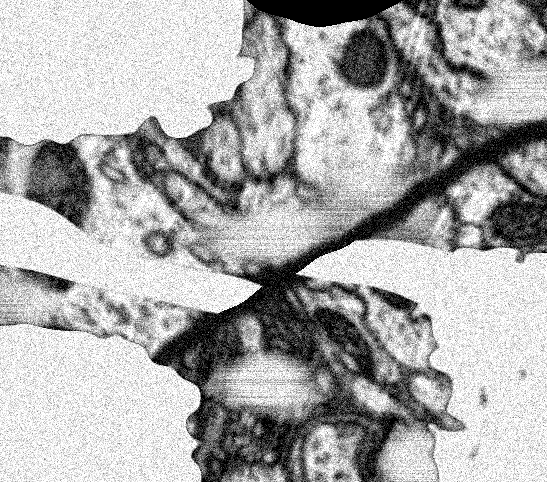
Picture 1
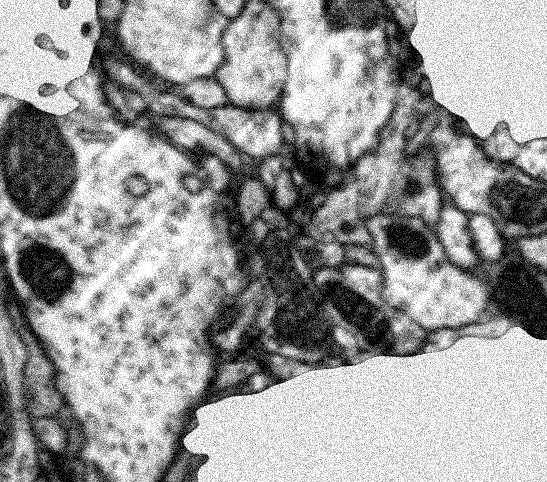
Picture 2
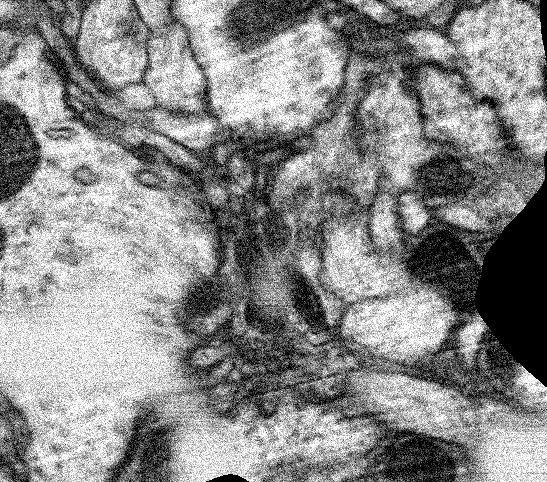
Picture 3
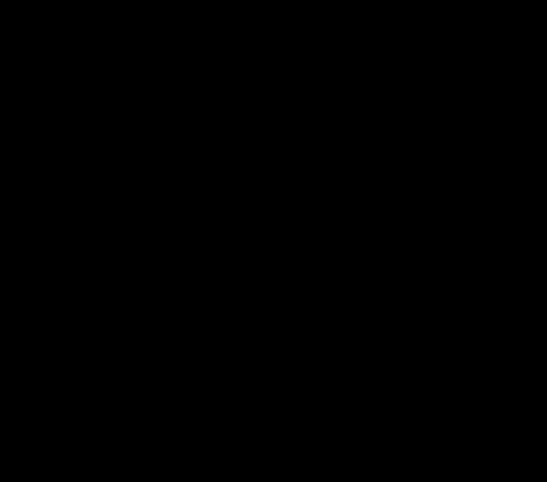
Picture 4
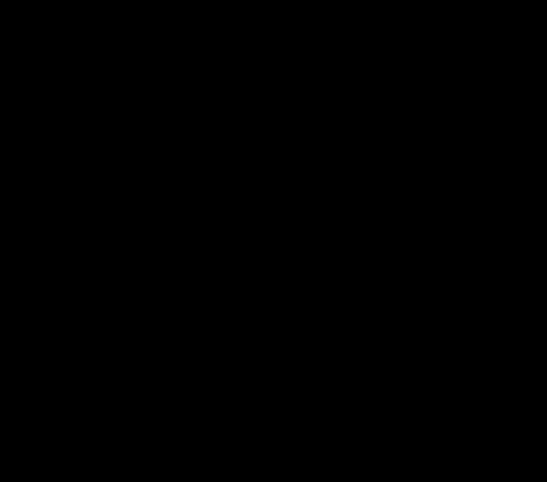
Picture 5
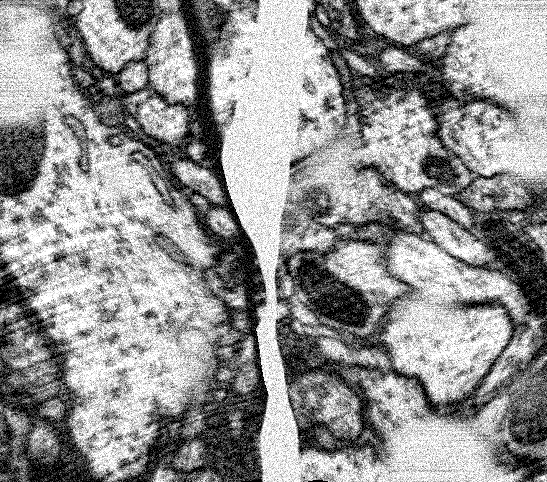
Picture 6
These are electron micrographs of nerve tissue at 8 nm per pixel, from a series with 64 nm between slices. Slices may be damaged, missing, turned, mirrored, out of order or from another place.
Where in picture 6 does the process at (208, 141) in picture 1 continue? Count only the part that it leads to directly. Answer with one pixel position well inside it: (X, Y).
(132, 77)

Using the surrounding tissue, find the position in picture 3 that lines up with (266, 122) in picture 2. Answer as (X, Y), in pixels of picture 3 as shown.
(201, 119)

